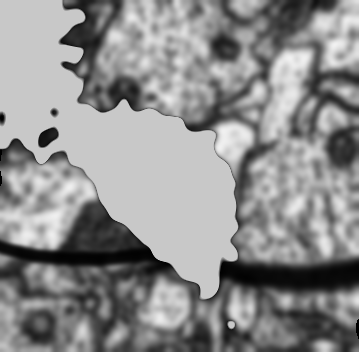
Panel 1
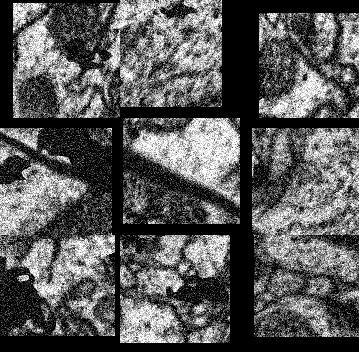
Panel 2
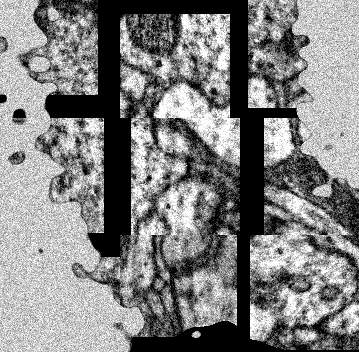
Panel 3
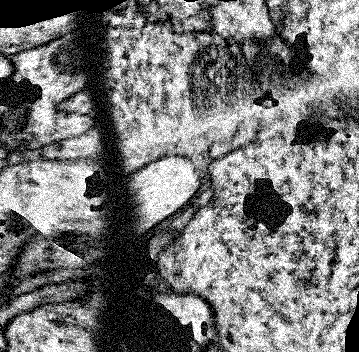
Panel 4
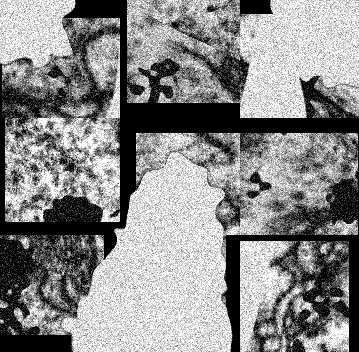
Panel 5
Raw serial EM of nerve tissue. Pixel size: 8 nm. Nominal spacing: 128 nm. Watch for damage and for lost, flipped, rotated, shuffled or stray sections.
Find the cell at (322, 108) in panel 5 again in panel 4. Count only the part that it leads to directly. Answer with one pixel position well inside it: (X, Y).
(182, 219)

